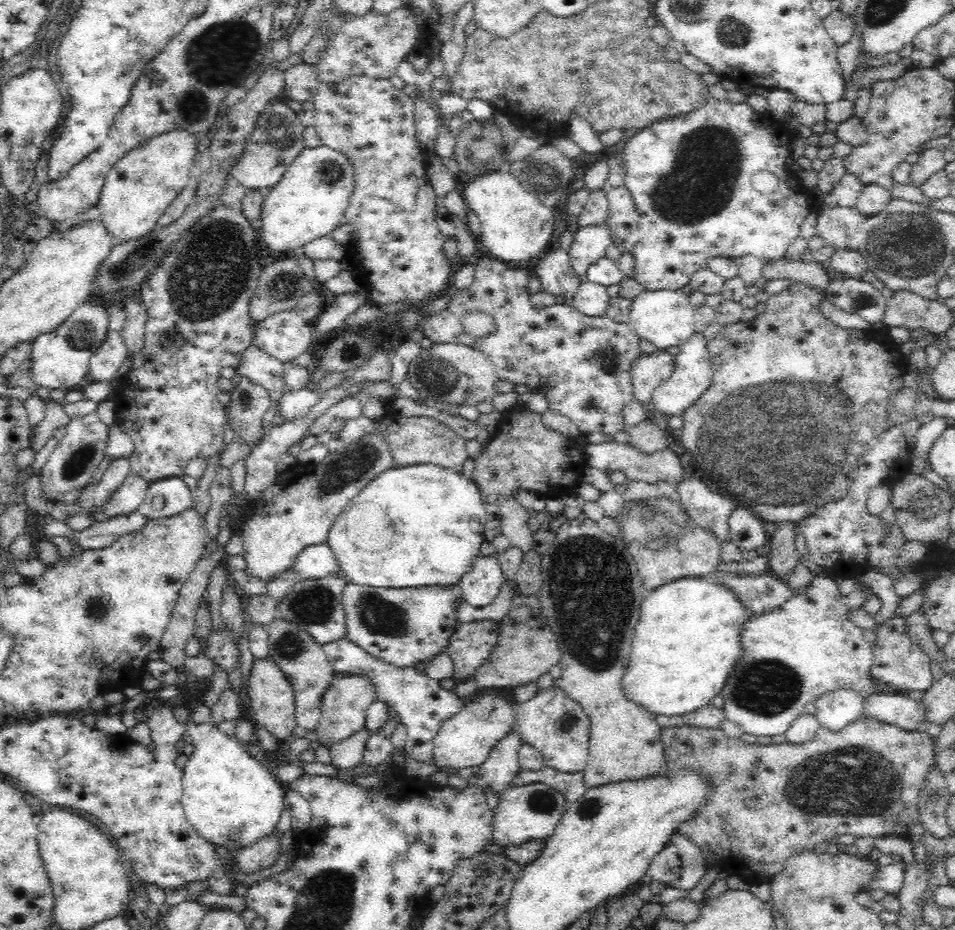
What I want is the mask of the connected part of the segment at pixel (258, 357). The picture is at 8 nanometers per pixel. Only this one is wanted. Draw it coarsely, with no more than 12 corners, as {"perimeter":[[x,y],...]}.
{"perimeter":[[252,342],[236,371],[268,389],[278,408],[286,367]]}

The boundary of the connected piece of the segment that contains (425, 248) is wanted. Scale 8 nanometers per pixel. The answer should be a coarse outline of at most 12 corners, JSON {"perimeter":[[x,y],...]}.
{"perimeter":[[318,76],[315,132],[356,172],[345,215],[376,308],[419,309],[459,265],[413,98]]}

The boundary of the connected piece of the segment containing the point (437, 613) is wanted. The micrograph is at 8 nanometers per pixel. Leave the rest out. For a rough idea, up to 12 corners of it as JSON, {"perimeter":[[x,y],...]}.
{"perimeter":[[342,587],[346,638],[395,666],[456,630],[448,589]]}

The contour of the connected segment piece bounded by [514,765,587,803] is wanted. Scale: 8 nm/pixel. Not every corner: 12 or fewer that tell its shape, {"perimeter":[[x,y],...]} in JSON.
{"perimeter":[[548,765],[521,769],[514,785],[537,782],[559,790],[568,803],[587,789],[583,772]]}

